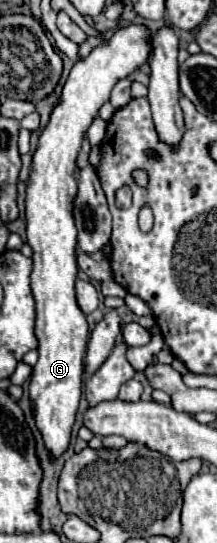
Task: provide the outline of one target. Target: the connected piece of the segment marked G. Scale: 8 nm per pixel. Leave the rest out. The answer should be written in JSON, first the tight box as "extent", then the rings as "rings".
{"extent":[25,25,151,459],"rings":[[[125,25],[119,27],[101,47],[95,47],[85,59],[79,59],[61,91],[59,103],[53,107],[49,125],[39,135],[39,145],[33,153],[31,173],[27,181],[27,195],[25,195],[25,219],[27,219],[27,243],[33,249],[33,273],[31,273],[31,291],[35,297],[35,335],[39,339],[39,359],[33,367],[31,383],[29,383],[29,401],[35,413],[35,425],[43,435],[45,449],[51,459],[61,457],[71,441],[71,429],[75,423],[75,413],[81,399],[83,387],[83,357],[89,339],[89,327],[83,311],[75,299],[75,279],[77,279],[77,229],[73,221],[73,199],[77,195],[77,181],[75,181],[75,167],[77,155],[81,151],[81,143],[85,131],[99,115],[99,109],[105,101],[109,101],[109,93],[117,81],[129,77],[135,69],[139,69],[151,57],[151,31],[145,25]]]}

